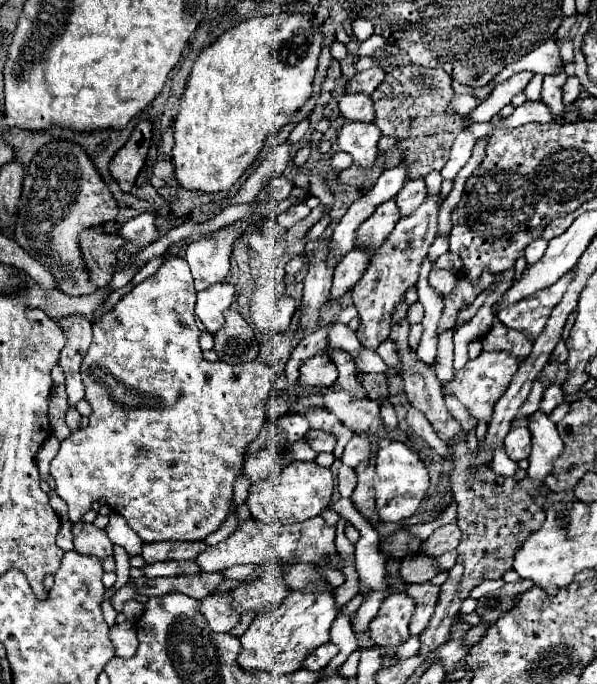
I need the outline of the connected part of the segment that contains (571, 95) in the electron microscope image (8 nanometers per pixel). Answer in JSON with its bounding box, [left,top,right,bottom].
[563,77,581,105]

